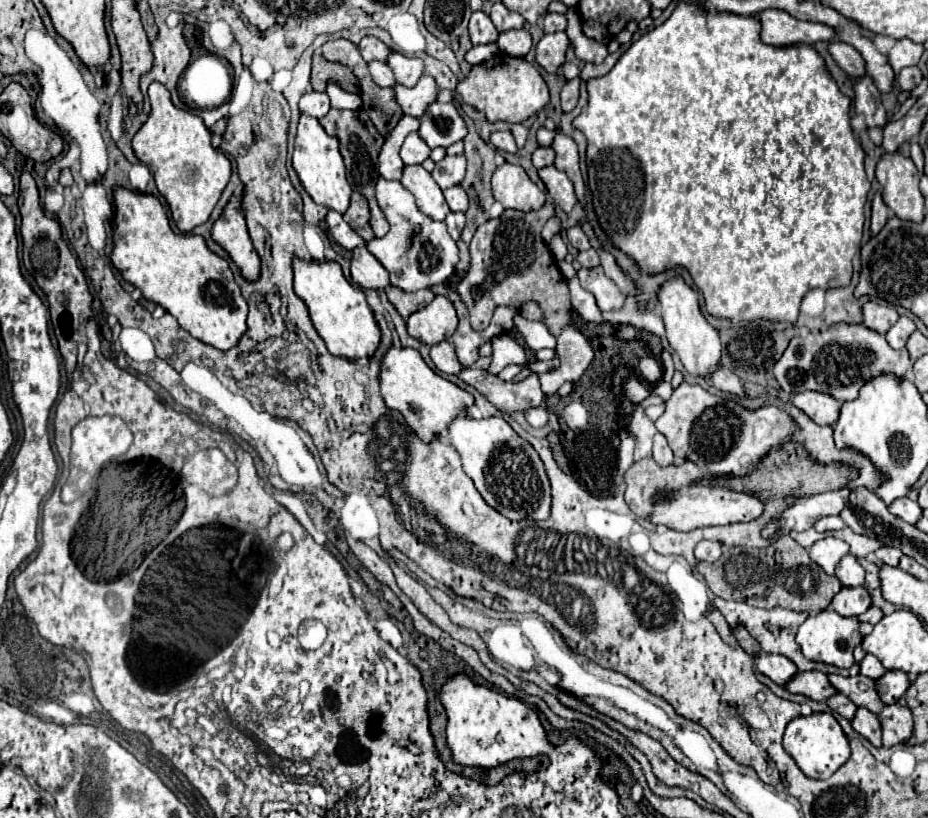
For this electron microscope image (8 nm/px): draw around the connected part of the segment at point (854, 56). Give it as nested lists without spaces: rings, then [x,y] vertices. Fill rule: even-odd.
[[[841,41],[829,43],[829,51],[831,51],[831,55],[835,57],[835,61],[841,65],[841,69],[843,69],[847,75],[851,75],[853,79],[859,79],[859,77],[867,75],[863,57],[861,57],[859,51],[853,49],[851,45],[841,43]]]

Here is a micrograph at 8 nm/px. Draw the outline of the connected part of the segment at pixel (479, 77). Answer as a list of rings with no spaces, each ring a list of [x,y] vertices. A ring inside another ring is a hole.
[[[497,53],[489,61],[471,67],[469,75],[457,83],[457,91],[461,99],[481,111],[489,123],[523,123],[549,103],[549,91],[539,71],[523,57],[509,57],[505,53]]]

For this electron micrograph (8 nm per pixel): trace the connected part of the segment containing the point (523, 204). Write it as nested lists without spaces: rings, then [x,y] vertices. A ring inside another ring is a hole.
[[[503,163],[493,173],[493,197],[505,209],[533,211],[541,209],[545,203],[545,193],[529,179],[521,165]]]

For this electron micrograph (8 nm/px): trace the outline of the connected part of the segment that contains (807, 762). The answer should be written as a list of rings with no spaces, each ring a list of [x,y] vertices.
[[[811,713],[809,717],[791,719],[783,735],[783,747],[795,759],[799,769],[811,779],[831,777],[851,755],[849,741],[831,713]]]

